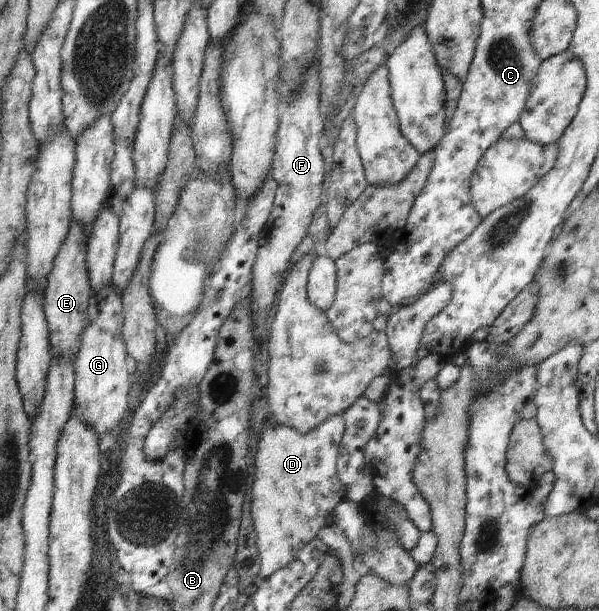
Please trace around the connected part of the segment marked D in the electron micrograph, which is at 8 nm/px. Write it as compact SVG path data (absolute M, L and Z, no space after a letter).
M343 415L331 417L306 435L290 426L278 424L272 419L262 428L255 462L251 505L251 517L254 517L256 525L262 565L259 573L260 581L270 579L273 573L296 561L300 552L318 537L326 525L326 518L332 515L340 502L347 499L347 485L339 478L337 468L339 451L346 431L347 425Z

